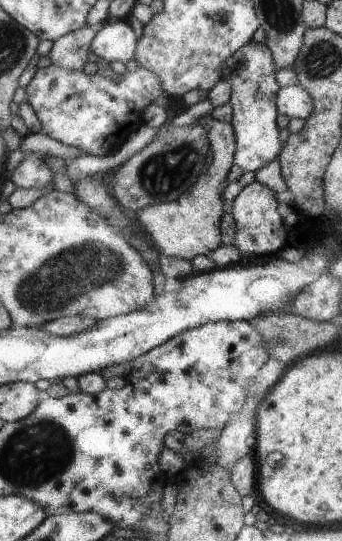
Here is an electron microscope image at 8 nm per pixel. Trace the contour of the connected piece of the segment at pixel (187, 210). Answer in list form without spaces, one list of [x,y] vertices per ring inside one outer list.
[[[211,115],[201,118],[201,124],[206,125],[209,131],[209,140],[213,152],[212,164],[207,170],[199,177],[195,185],[191,187],[182,197],[177,201],[157,203],[139,209],[136,212],[136,223],[139,223],[150,236],[151,242],[155,249],[160,253],[160,256],[177,257],[185,260],[192,261],[199,255],[209,256],[211,251],[222,247],[222,220],[223,220],[223,191],[225,187],[230,185],[228,181],[228,174],[231,169],[236,165],[234,158],[237,152],[237,139],[236,132],[232,123],[221,122],[215,120]]]

